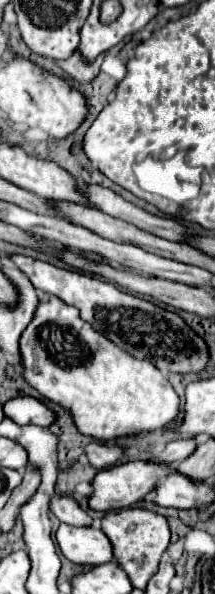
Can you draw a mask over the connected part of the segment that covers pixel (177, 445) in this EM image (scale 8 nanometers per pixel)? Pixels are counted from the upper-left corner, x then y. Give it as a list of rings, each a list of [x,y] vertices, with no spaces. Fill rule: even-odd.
[[[179,438],[179,440],[173,440],[167,444],[167,448],[163,450],[163,454],[157,458],[157,462],[165,462],[165,464],[171,464],[171,462],[177,462],[177,460],[185,460],[191,452],[195,452],[197,448],[197,438]]]

